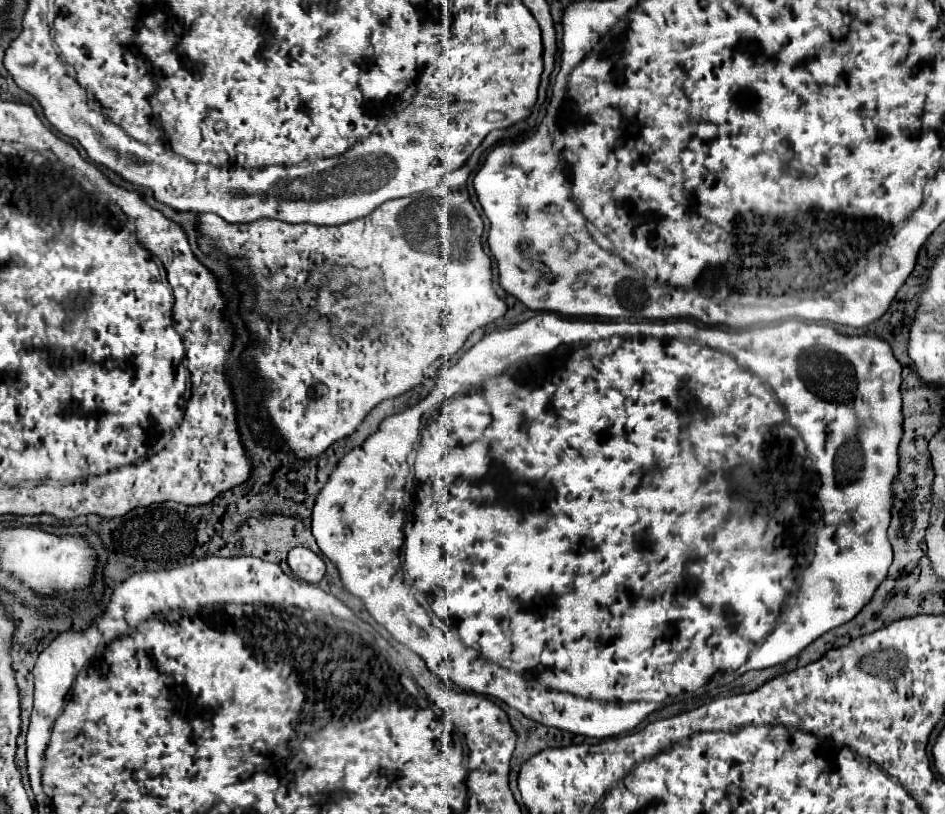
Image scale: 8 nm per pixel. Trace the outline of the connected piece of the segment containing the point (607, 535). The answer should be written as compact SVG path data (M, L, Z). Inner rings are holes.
M538 312L538 313L536 313L536 315L535 315L535 316L533 316L533 318L529 318L529 320L527 320L527 322L521 322L521 324L515 324L515 326L513 326L513 328L507 328L507 330L495 330L495 332L491 332L491 334L487 334L487 336L485 336L485 338L483 338L483 340L479 340L479 342L477 342L477 344L475 344L475 346L473 346L473 348L471 348L471 350L469 350L469 352L465 352L465 354L463 354L463 358L461 358L461 360L459 360L459 362L457 362L457 364L453 364L453 366L449 366L449 368L443 368L443 370L441 370L441 372L439 372L439 378L437 378L437 386L435 386L435 390L433 390L433 392L431 392L431 394L429 394L429 396L427 396L427 398L425 398L425 400L421 400L421 402L419 402L419 404L415 404L415 406L409 406L409 408L405 408L405 410L403 410L403 412L399 412L399 414L393 414L393 416L389 416L389 418L385 418L385 420L384 420L384 421L383 421L383 422L382 422L382 423L381 423L381 424L380 424L380 426L379 426L379 428L378 428L378 430L377 430L377 432L373 432L373 434L371 434L371 436L369 436L369 438L367 438L367 440L365 440L365 442L363 442L363 444L361 444L361 446L357 446L357 448L353 448L353 450L351 450L351 452L347 452L347 454L345 454L345 456L343 456L343 458L341 458L341 460L339 460L339 464L337 464L337 466L335 466L335 470L333 470L333 472L331 472L331 478L329 478L329 480L327 480L327 484L325 484L325 486L323 486L323 490L321 490L321 492L319 492L319 494L317 494L317 502L315 502L315 508L313 508L313 536L315 536L315 540L317 540L317 544L319 544L319 548L321 548L321 552L323 552L323 554L325 554L325 556L327 556L327 558L329 558L329 560L331 560L331 562L333 562L333 564L335 564L335 566L337 566L337 570L339 570L339 574L341 574L341 582L343 582L343 586L345 586L345 588L347 588L347 590L349 590L349 594L351 594L351 596L353 596L353 598L355 598L355 600L357 600L357 602L355 602L355 606L357 606L357 604L359 604L359 616L357 616L357 620L359 620L359 626L361 626L361 628L371 628L371 630L372 630L372 629L373 629L373 632L374 632L374 631L376 631L376 630L375 630L375 629L374 629L374 628L373 628L373 627L372 627L372 626L373 626L373 625L372 625L372 624L369 624L369 622L365 622L365 620L369 620L369 616L371 616L371 620L375 620L375 622L377 622L377 623L379 623L379 624L381 624L381 630L377 630L377 632L375 632L375 634L377 634L377 636L381 636L381 638L383 638L383 640L387 640L387 638L385 638L385 636L387 636L387 634L389 634L389 636L392 636L392 637L393 637L393 638L394 638L394 640L391 640L391 641L390 641L390 640L389 640L389 641L388 641L388 640L387 640L387 642L389 642L389 646L391 646L391 650L389 650L389 652L391 652L391 654L393 654L393 658L395 658L395 656L398 656L398 654L397 654L397 653L398 653L398 651L399 651L399 654L400 654L400 655L399 655L399 656L405 656L405 655L408 655L408 654L409 654L409 653L408 653L408 652L414 652L414 666L410 666L410 664L412 664L412 663L408 663L408 666L407 666L407 669L408 669L408 670L409 670L409 672L410 672L410 674L411 674L411 677L412 677L412 678L413 678L413 680L414 680L414 681L415 681L415 682L416 682L416 683L417 683L417 684L419 684L419 682L417 682L417 680L419 680L419 678L429 678L429 676L431 676L431 678L433 678L433 676L437 676L437 678L439 678L439 680L441 680L441 682L445 682L445 675L447 675L447 678L449 678L449 680L453 680L453 682L455 682L455 684L457 684L457 686L461 686L461 688L463 688L463 690L471 690L471 692L477 692L477 694L483 694L483 696L493 696L493 698L499 698L499 700L503 700L503 702L505 702L505 704L509 704L509 706L511 706L511 708L517 708L517 710L519 710L519 712L523 712L523 714L527 714L527 718L531 718L531 720L535 720L535 722L543 722L543 724L545 724L545 726L555 726L555 728L559 728L559 730L565 730L565 732L573 732L573 734L581 734L581 736L591 736L591 738L607 738L607 736L617 736L617 734L621 734L621 732L627 732L627 730L633 730L633 728L635 728L635 726L637 726L637 724L639 724L639 722L641 722L641 720L643 720L643 718L647 718L647 717L648 717L648 716L649 716L649 715L650 715L650 714L651 714L651 713L653 713L653 712L654 712L654 711L656 711L656 710L659 710L659 709L661 709L661 708L662 708L662 707L663 707L663 706L664 706L664 705L666 705L666 704L667 704L667 703L668 703L668 702L669 702L669 700L670 700L670 699L671 699L671 698L672 698L672 701L673 701L673 702L675 702L675 698L676 698L676 697L677 697L677 696L679 696L679 695L681 695L681 694L685 694L685 693L690 693L690 694L691 694L691 693L695 693L695 690L697 690L697 688L701 688L701 686L703 686L703 684L705 684L705 682L707 682L707 680L709 680L709 678L711 678L711 676L713 676L713 674L715 674L715 672L719 672L719 670L737 670L737 668L739 668L739 666L741 666L741 664L743 664L743 662L745 662L745 660L747 660L747 662L745 662L745 664L743 664L743 666L741 666L741 668L739 668L739 670L737 670L737 676L739 676L739 674L743 674L743 672L747 672L747 670L763 670L763 668L769 668L769 666L777 666L777 664L783 664L783 662L787 662L787 660L791 660L791 658L795 658L795 656L799 656L799 654L801 654L801 652L803 652L803 650L805 650L805 648L807 648L807 646L809 646L809 644L811 644L811 642L815 642L815 640L817 640L817 638L819 638L819 636L823 636L823 634L825 634L825 632L829 632L829 630L831 630L831 628L837 628L837 626L841 626L841 624L845 624L845 622L849 622L849 620L851 620L851 618L855 618L855 616L857 616L857 614L859 614L859 612L861 612L861 610L863 610L863 606L865 606L865 604L867 604L867 602L869 602L869 600L871 600L871 598L873 598L873 594L875 594L875 590L877 590L877 588L879 588L879 584L881 584L881 582L883 582L883 578L885 578L885 574L887 574L887 570L889 570L889 566L891 566L891 560L893 560L893 550L891 550L891 544L889 544L889 536L887 536L887 530L889 530L889 524L891 524L891 508L893 508L893 482L895 482L895 480L897 480L897 476L899 476L899 442L901 442L901 438L903 438L903 412L901 412L901 392L899 392L899 386L901 386L901 364L899 364L899 362L897 362L897 360L895 360L895 356L893 356L893 352L891 352L891 346L889 346L889 344L887 344L887 342L885 342L885 340L877 340L877 338L871 338L871 336L847 336L847 334L841 334L841 332L837 332L837 330L835 330L835 328L831 328L831 326L827 326L827 324L815 324L815 322L801 322L801 320L785 320L785 322L779 322L779 324L775 324L775 326L761 326L761 328L745 328L745 330L723 330L723 328L711 328L711 326L709 326L709 328L705 328L705 326L697 326L697 323L695 323L695 322L693 322L693 320L690 320L690 319L675 319L675 320L669 320L669 321L649 321L649 320L645 320L645 321L642 321L642 322L633 322L633 323L631 323L631 322L629 322L629 321L621 321L621 322L600 322L600 320L599 320L599 319L588 319L588 318L575 318L575 317L566 317L566 316L559 316L559 314L555 314L555 313L554 313L554 312ZM613 336L625 336L625 337L635 337L635 336L647 336L647 337L654 337L654 338L639 338L639 342L627 342L627 338L619 338L619 340L611 340L611 338L613 338ZM561 384L565 384L565 386L567 386L567 390L569 390L569 394L571 394L571 396L565 396L565 394L563 394L563 398L561 398L561 396L559 396L559 394L557 394L557 388L559 388L559 386L561 386ZM443 402L445 402L445 410L443 410L443 408L441 408L441 414L439 414L439 416L437 416L437 418L435 418L435 420L433 420L433 422L431 422L431 424L429 424L429 426L427 426L427 428L425 428L425 430L423 430L423 436L421 436L421 438L423 438L423 482L419 482L419 486L415 486L415 489L413 489L413 490L412 490L412 491L410 491L410 490L405 490L405 480L407 480L407 479L413 479L413 476L411 476L411 474L415 474L415 460L417 460L417 458L407 458L407 456L409 456L409 452L412 452L412 450L413 450L413 448L414 448L414 444L415 444L415 440L417 440L417 439L418 439L418 436L419 436L419 435L420 435L420 430L421 430L421 426L422 426L422 425L423 425L423 426L424 426L424 424L425 424L425 422L426 422L426 421L427 421L427 419L429 419L429 418L430 418L430 416L431 416L431 414L432 414L432 413L433 413L433 412L434 412L434 411L436 411L436 410L437 410L437 409L438 409L438 408L439 408L439 407L440 407L440 406L441 406L441 404L443 404ZM787 450L791 450L791 458L787 458L787 460L783 460L783 478L775 478L775 482L759 482L759 480L757 480L757 478L755 478L755 476L761 476L761 478L765 478L765 474L763 474L763 466L767 466L767 458L769 458L769 460L775 460L775 462L777 462L777 458L779 458L779 454L781 454L781 456L787 456ZM806 460L807 460L807 461L808 461L808 462L809 462L809 463L808 463L808 465L807 465L807 466L811 466L811 467L812 467L812 468L811 468L811 469L812 469L812 470L813 470L813 471L815 471L815 472L816 472L816 473L818 473L818 475L819 475L819 478L821 478L821 488L819 488L819 491L818 491L818 494L815 494L815 492L807 492L807 490L809 490L809 488L811 488L811 486L809 486L809 484L813 484L813 472L811 472L811 470L806 470ZM747 464L751 464L751 466L757 466L757 470L761 470L761 472L759 472L759 474L755 474L755 476L751 476L751 478L747 478L747 488L745 488L745 490L737 490L737 486L739 486L739 488L741 488L741 480L743 480L743 478L731 478L731 480L733 480L733 482L731 482L731 480L729 480L729 478L727 478L727 482L725 482L725 476L726 476L726 477L729 477L729 475L730 475L730 474L731 474L731 472L733 472L733 470L737 470L737 468L739 468L739 466L747 466ZM499 475L515 475L515 482L523 482L523 483L517 483L517 484L515 484L515 485L514 485L514 488L513 488L513 490L511 490L511 486L507 486L507 494L502 494L502 493L501 493L501 492L502 492L502 491L503 491L503 490L502 490L502 489L503 489L503 484L504 484L504 482L503 482L503 481L506 481L506 479L505 479L505 480L504 480L504 478L502 478L502 480L501 480L501 479L500 479L500 480L499 480ZM803 494L805 494L805 512L803 512L803 514L805 514L805 526L803 526L803 522L795 522L795 516L797 516L797 518L799 518L799 502L803 502L803 498L801 498L801 496L803 496ZM819 502L821 502L821 506L823 506L823 524L821 524L821 526L819 526L819 528L817 528L817 532L815 532L815 558L813 558L813 562L811 562L811 566L809 566L809 568L807 568L807 570L805 570L805 572L803 572L803 580L801 580L801 586L799 586L799 592L797 592L797 598L795 598L795 606L793 606L793 607L791 607L791 608L790 608L790 609L788 609L788 610L786 610L786 611L785 611L785 612L784 612L784 613L783 613L783 617L782 617L782 618L781 618L781 619L780 619L780 622L779 622L779 626L775 626L775 624L777 624L777 618L779 618L779 610L781 610L781 608L783 608L783 606L785 606L785 602L787 602L787 598L789 598L789 592L793 592L793 590L795 590L795 586L797 586L797 574L801 574L801 568L803 568L803 560L807 560L807 556L809 556L809 552L811 552L811 548L809 548L809 546L811 546L811 542L813 542L813 540L811 540L811 538L809 538L809 536L813 536L813 533L814 533L814 531L815 531L815 527L816 527L816 526L817 526L817 524L819 524L819 520L821 520L821 510L819 510ZM533 668L541 668L541 672L545 672L545 678L549 678L549 672L551 672L551 682L549 682L549 684L551 684L551 686L553 686L553 688L561 688L561 690L565 690L565 692L567 692L567 694L563 694L563 692L559 692L559 690L551 690L551 688L543 688L543 686L533 686L533 684L529 684L529 682L527 682L527 680L525 680L525 678L523 678L523 676L521 676L521 674L525 674L525 672L529 672L529 670L533 670Z

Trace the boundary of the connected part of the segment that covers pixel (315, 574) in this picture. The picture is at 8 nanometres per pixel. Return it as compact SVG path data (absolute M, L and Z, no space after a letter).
M293 548L287 556L287 562L295 576L311 584L317 584L325 574L325 562L307 548Z

